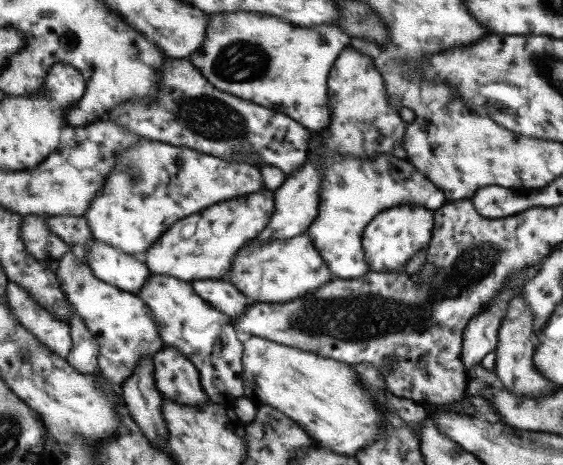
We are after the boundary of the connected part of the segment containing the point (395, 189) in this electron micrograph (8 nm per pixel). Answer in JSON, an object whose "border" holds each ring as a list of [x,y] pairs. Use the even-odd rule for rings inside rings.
{"border":[[[313,132],[313,136],[313,140],[310,141],[309,152],[314,152],[314,160],[320,164],[325,186],[322,188],[320,213],[318,213],[317,220],[310,225],[308,235],[313,238],[314,245],[321,251],[322,257],[325,258],[335,278],[354,279],[365,277],[372,271],[372,267],[366,261],[363,241],[366,227],[374,220],[374,217],[388,209],[405,206],[406,204],[418,204],[436,212],[448,202],[446,193],[440,190],[432,179],[420,172],[406,158],[401,159],[388,153],[380,153],[374,159],[362,159],[362,157],[352,157],[342,153],[330,153],[330,151],[326,151],[324,135]]]}

